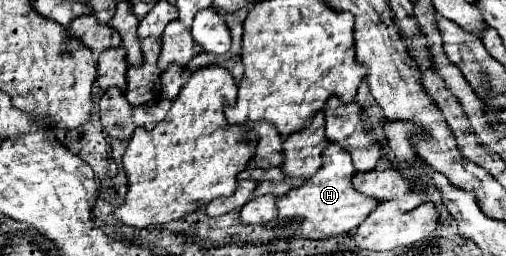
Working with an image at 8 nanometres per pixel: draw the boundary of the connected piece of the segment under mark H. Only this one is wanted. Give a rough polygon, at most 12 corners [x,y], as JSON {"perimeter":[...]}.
{"perimeter":[[350,154],[332,156],[278,198],[272,226],[310,240],[348,234],[378,206],[352,188]]}

